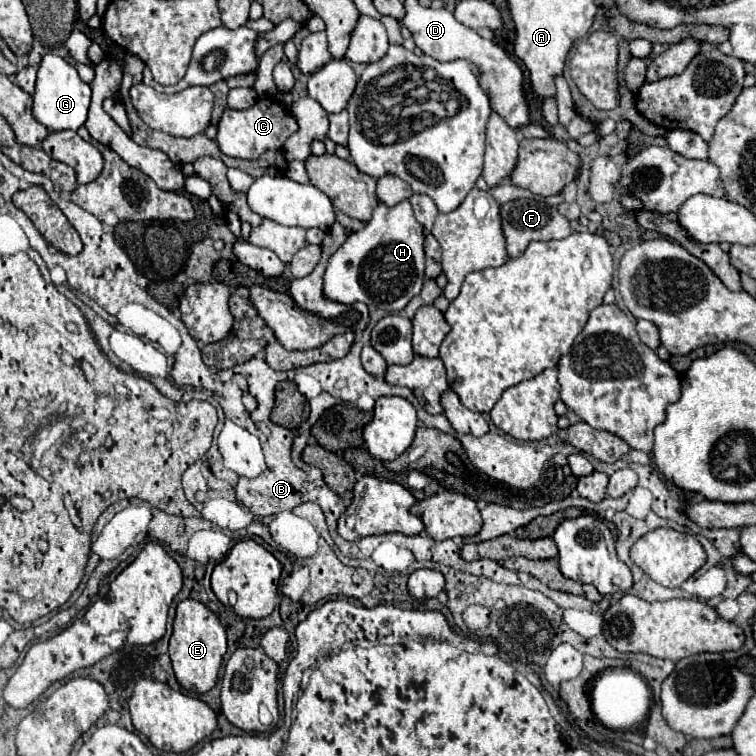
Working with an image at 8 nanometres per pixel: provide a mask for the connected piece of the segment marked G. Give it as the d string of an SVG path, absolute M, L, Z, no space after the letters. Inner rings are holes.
M45 54L37 70L37 86L33 94L33 116L51 132L77 130L85 124L85 116L91 102L91 88L85 84L77 70L55 54Z

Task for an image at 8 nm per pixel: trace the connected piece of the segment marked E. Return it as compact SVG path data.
M181 600L177 604L175 626L169 640L169 656L177 682L185 690L203 694L217 684L219 668L227 652L227 636L219 618L197 600Z

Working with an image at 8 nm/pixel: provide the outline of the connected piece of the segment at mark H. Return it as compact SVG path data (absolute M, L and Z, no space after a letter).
M407 200L391 208L379 204L365 228L349 234L329 258L323 274L323 298L339 304L365 302L385 312L399 312L421 292L423 272L423 226L415 220L411 204Z

